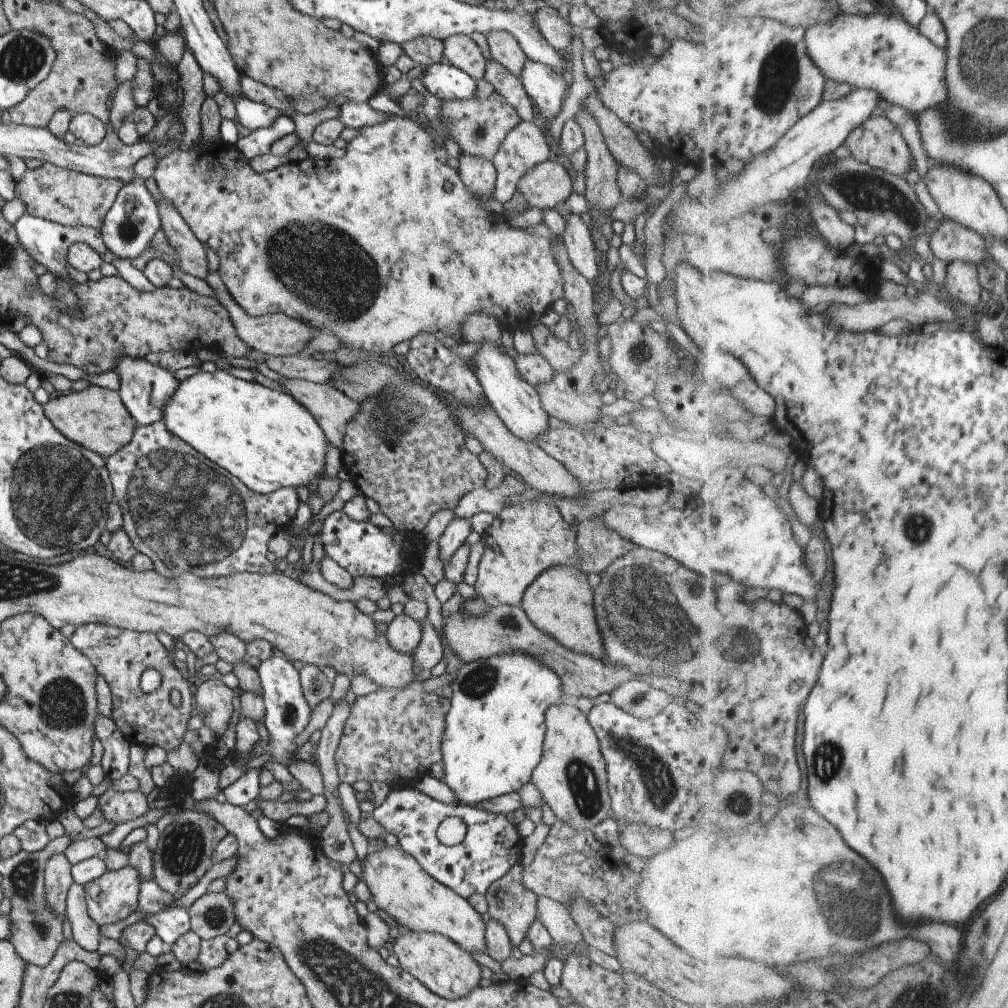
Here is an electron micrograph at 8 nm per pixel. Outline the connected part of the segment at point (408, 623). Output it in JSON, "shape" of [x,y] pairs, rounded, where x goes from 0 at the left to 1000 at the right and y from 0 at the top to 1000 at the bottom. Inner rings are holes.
{"shape":[[[398,608],[384,618],[381,631],[388,643],[392,643],[395,647],[409,649],[414,637],[416,637],[417,629],[416,617]]]}

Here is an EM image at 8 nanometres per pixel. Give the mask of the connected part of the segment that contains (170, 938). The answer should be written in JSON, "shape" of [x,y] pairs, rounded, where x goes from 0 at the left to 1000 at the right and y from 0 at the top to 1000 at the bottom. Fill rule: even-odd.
{"shape":[[[172,899],[158,907],[146,909],[143,914],[152,919],[154,928],[161,933],[163,940],[170,938],[181,927],[188,924],[188,908],[178,899]]]}

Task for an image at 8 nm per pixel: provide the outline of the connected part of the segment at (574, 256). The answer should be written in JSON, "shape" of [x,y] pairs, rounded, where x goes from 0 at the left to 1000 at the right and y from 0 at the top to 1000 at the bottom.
{"shape":[[[574,213],[560,215],[561,226],[557,234],[566,264],[584,280],[592,274],[592,257],[584,234],[584,229],[574,217]]]}

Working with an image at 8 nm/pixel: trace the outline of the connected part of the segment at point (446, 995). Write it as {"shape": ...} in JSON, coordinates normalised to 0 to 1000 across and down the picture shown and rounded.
{"shape":[[[402,925],[390,937],[390,946],[396,959],[415,972],[424,982],[436,990],[449,992],[463,988],[475,979],[475,955],[464,944],[437,927],[429,925]]]}

